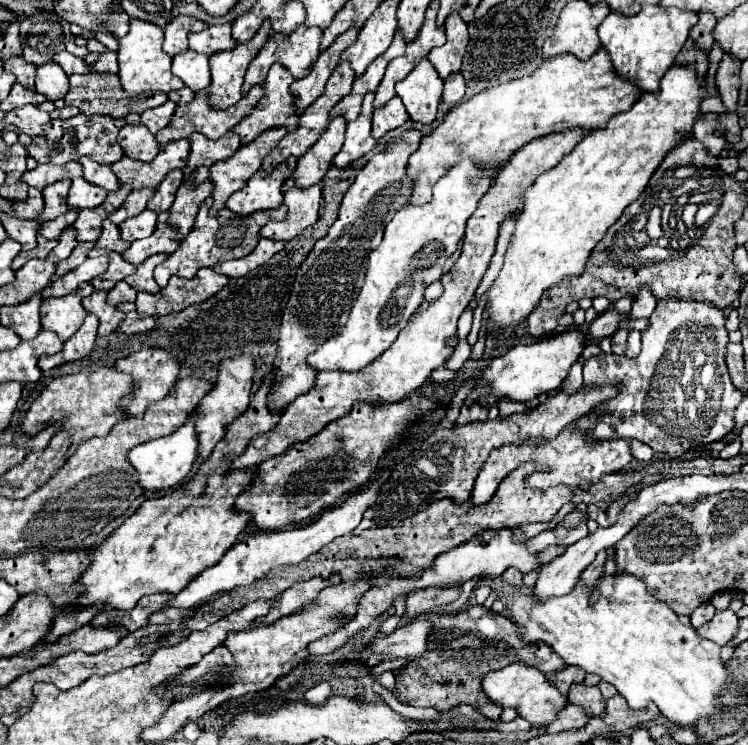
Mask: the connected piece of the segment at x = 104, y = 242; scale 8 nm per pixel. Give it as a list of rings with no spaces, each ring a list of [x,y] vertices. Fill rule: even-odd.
[[[105,219],[105,221],[103,221],[103,233],[101,233],[101,237],[97,239],[95,247],[97,247],[97,249],[105,249],[107,253],[111,253],[111,251],[123,253],[123,251],[127,251],[129,245],[131,245],[131,243],[127,243],[127,241],[121,239],[121,235],[119,235],[119,225],[115,225],[115,223],[111,223],[109,219]]]

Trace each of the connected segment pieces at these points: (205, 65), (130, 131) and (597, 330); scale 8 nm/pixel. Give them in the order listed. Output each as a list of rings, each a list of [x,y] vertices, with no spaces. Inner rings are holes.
[[[191,49],[173,57],[171,73],[179,77],[191,91],[201,91],[211,85],[211,67],[209,57],[199,55]]]
[[[141,123],[139,125],[125,125],[119,131],[117,141],[123,147],[127,157],[139,159],[139,161],[151,161],[157,155],[159,147],[161,147],[157,143],[155,135]]]
[[[613,307],[607,309],[589,325],[589,339],[599,341],[603,337],[611,337],[617,331],[617,325],[621,319],[625,319],[625,315],[619,315]]]

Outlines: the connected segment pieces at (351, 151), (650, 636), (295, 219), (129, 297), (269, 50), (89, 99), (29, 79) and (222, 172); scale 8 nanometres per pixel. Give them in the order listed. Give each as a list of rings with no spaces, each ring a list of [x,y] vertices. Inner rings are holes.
[[[367,93],[363,99],[363,109],[359,117],[351,123],[347,123],[347,133],[345,133],[345,143],[341,151],[335,155],[333,165],[337,167],[347,167],[365,153],[369,153],[375,147],[375,139],[371,137],[371,115],[373,115],[373,97],[375,93]]]
[[[633,575],[603,577],[595,587],[601,591],[601,597],[595,605],[589,605],[591,593],[581,585],[569,595],[545,601],[523,593],[507,597],[511,621],[515,621],[527,643],[547,643],[557,655],[563,657],[567,665],[575,665],[585,673],[595,673],[607,683],[615,685],[619,695],[623,695],[629,707],[635,711],[643,711],[649,703],[655,703],[659,711],[677,727],[695,727],[699,719],[709,721],[719,717],[723,711],[719,693],[731,683],[731,673],[727,671],[725,661],[719,657],[719,645],[715,641],[701,639],[693,627],[683,625],[677,619],[677,613],[647,593],[645,583]]]
[[[321,185],[315,187],[291,187],[285,193],[283,201],[289,209],[287,217],[281,221],[267,223],[261,229],[261,237],[277,239],[277,241],[289,241],[297,237],[305,227],[311,227],[319,219],[319,207],[321,207]]]
[[[121,281],[121,283],[117,283],[117,285],[109,291],[107,303],[117,305],[117,303],[123,303],[123,301],[135,301],[135,297],[137,297],[137,291],[135,291],[129,283]]]
[[[299,25],[291,35],[269,35],[259,55],[247,67],[243,93],[253,85],[263,83],[275,61],[281,61],[295,79],[305,77],[321,53],[319,41],[321,29],[307,29],[305,25]]]
[[[87,73],[87,75],[71,75],[69,77],[69,91],[65,95],[65,105],[77,107],[81,113],[99,113],[99,115],[109,115],[113,119],[125,117],[129,113],[143,113],[147,109],[159,107],[159,103],[167,101],[167,93],[147,93],[147,95],[127,95],[123,91],[119,77],[117,75],[97,75],[97,73]]]
[[[13,57],[9,61],[5,61],[5,71],[13,73],[17,77],[17,83],[21,83],[27,89],[35,89],[33,81],[35,81],[35,65],[25,63],[23,57]]]
[[[273,127],[271,131],[265,131],[257,139],[253,139],[249,145],[243,145],[233,157],[227,161],[219,161],[211,167],[209,179],[213,181],[213,199],[215,207],[225,207],[225,201],[229,195],[239,191],[249,177],[253,177],[265,159],[265,155],[287,135],[287,127]]]

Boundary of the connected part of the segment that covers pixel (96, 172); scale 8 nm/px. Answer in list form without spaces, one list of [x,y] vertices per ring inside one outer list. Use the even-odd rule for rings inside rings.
[[[79,159],[83,163],[83,177],[89,181],[89,183],[95,183],[99,187],[105,187],[107,191],[115,191],[121,187],[121,183],[115,179],[115,173],[111,171],[111,165],[99,165],[95,163],[93,159]]]

